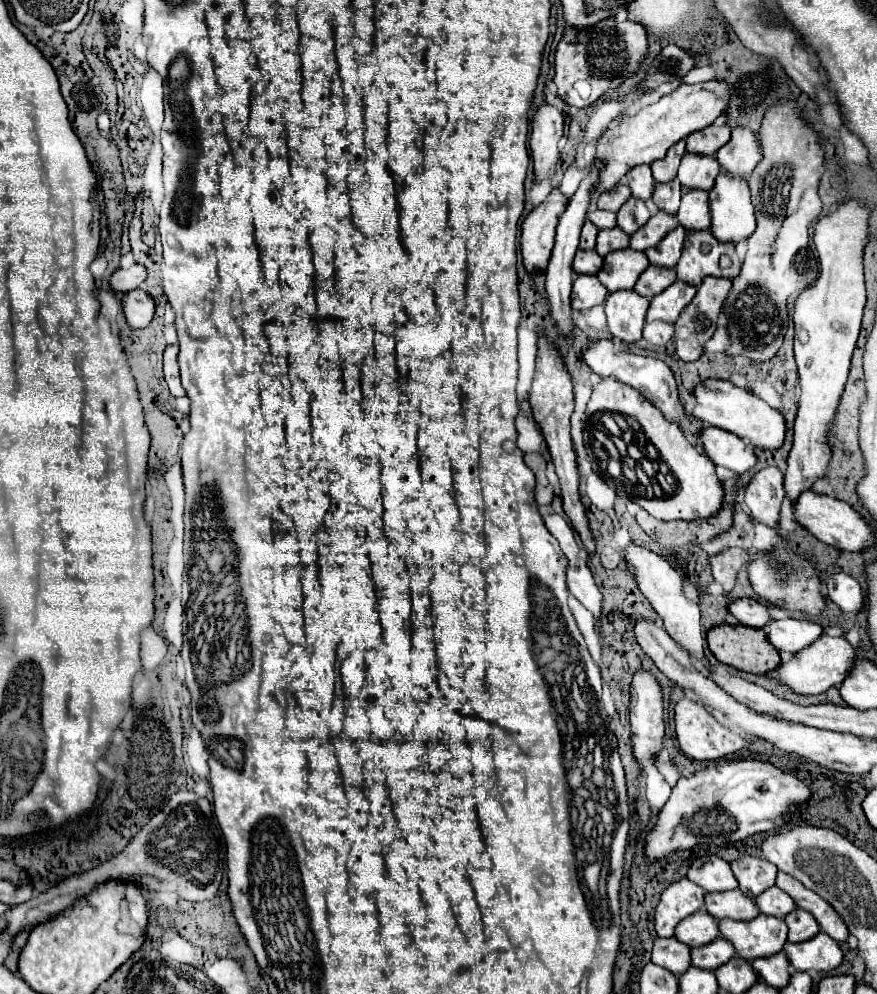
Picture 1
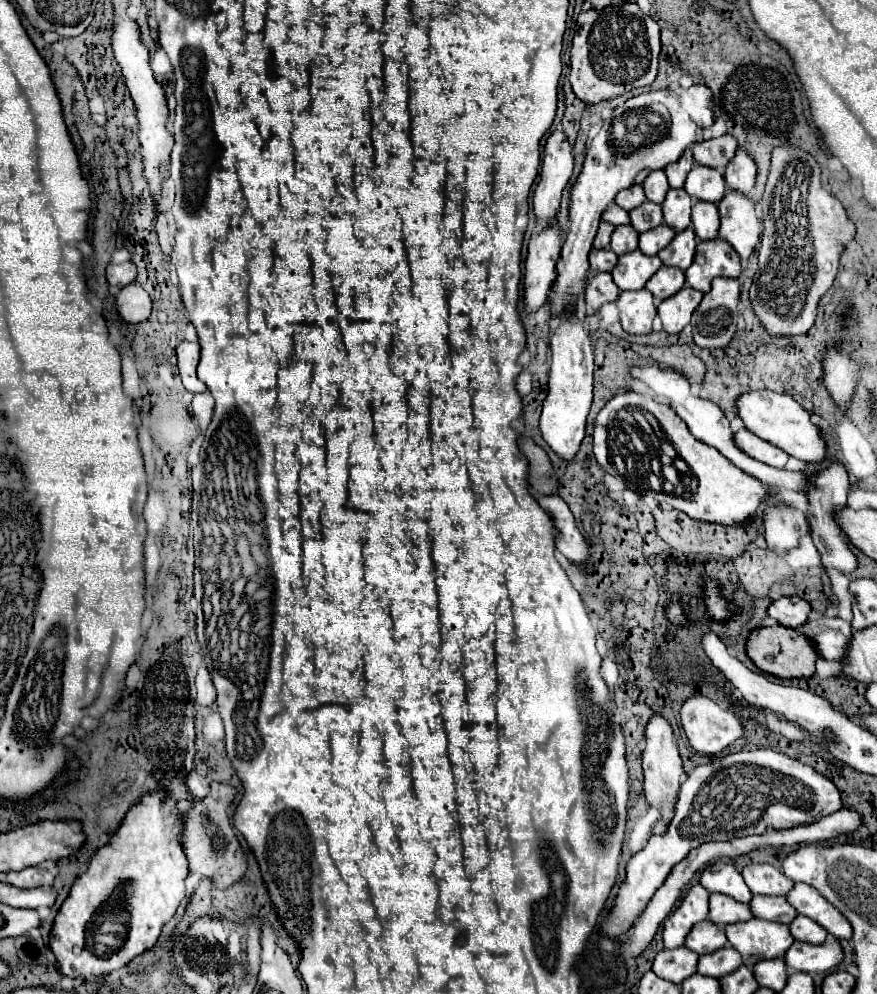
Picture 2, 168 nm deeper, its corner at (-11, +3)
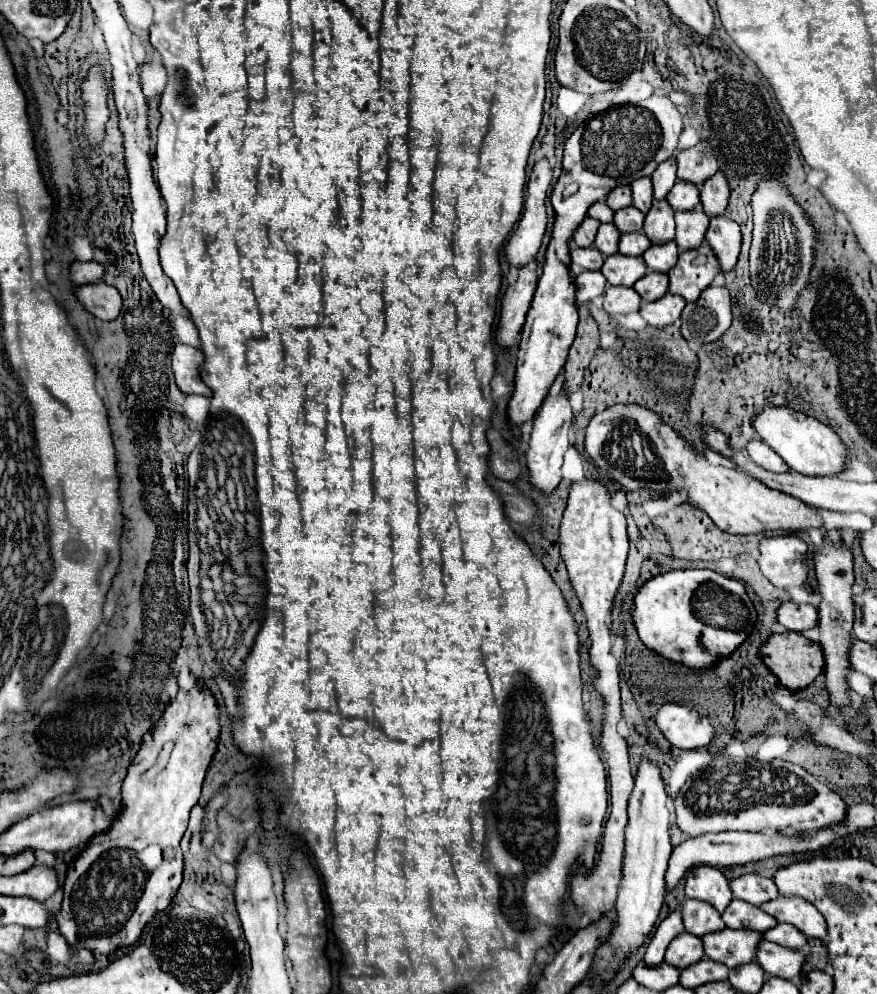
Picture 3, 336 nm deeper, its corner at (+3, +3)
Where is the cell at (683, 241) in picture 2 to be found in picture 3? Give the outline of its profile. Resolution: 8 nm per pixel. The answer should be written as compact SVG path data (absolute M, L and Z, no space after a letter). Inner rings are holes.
M671 241L671 243L665 243L665 245L651 245L643 259L645 259L645 265L649 267L649 271L657 271L657 273L667 273L669 269L675 267L677 263L677 245Z

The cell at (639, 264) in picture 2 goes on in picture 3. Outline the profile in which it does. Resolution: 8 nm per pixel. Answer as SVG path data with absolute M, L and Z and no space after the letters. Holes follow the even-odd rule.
M611 255L605 259L601 273L605 275L607 283L611 285L625 285L633 287L637 279L641 279L647 273L643 257L627 257L627 255Z

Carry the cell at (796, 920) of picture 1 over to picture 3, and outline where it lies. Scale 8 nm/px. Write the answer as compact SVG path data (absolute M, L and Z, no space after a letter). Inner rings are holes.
M777 923L773 929L765 931L763 939L777 943L781 947L787 947L787 949L803 949L807 945L807 937L803 937L801 931L797 931L795 927L789 927L785 923Z

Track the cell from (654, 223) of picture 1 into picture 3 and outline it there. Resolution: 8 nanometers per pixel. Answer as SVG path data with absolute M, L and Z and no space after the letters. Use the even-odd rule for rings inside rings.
M627 233L619 239L619 253L621 255L643 255L649 247L649 239L645 233Z

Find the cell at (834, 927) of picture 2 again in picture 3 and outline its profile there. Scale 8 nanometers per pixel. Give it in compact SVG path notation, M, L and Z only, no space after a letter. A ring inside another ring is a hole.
M777 897L763 903L761 909L775 917L779 923L797 927L809 939L825 939L825 919L821 919L821 913L811 903Z

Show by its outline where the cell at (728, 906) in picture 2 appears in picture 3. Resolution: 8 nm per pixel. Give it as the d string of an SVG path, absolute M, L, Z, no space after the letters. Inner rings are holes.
M687 899L681 905L681 915L683 915L685 931L691 935L697 935L697 937L701 937L705 933L721 931L725 927L721 915L717 911L713 911L713 907L709 907L707 903L695 901L695 899Z

